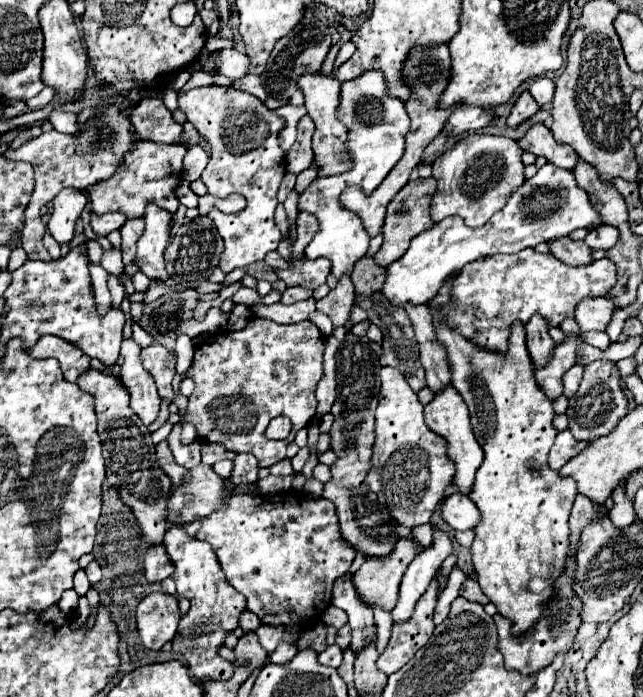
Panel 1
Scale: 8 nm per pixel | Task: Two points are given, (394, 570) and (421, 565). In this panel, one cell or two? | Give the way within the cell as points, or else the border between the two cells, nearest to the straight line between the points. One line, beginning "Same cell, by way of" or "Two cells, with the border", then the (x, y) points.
Two cells, with the border (391, 611), (398, 603), (402, 578), (416, 554)

